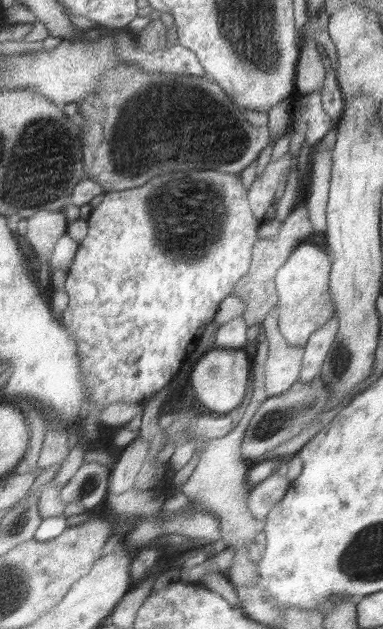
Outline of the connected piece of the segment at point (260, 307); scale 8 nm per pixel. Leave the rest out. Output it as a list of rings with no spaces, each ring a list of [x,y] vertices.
[[[299,203],[285,220],[281,227],[278,236],[272,239],[260,239],[254,250],[254,263],[252,271],[244,278],[237,286],[237,291],[234,295],[241,297],[243,301],[247,301],[247,314],[245,318],[249,325],[263,324],[269,313],[277,305],[279,305],[279,288],[278,274],[281,272],[281,267],[284,267],[289,257],[293,255],[307,237],[311,237],[313,231],[313,221],[311,221],[311,211],[307,207],[307,203]]]

